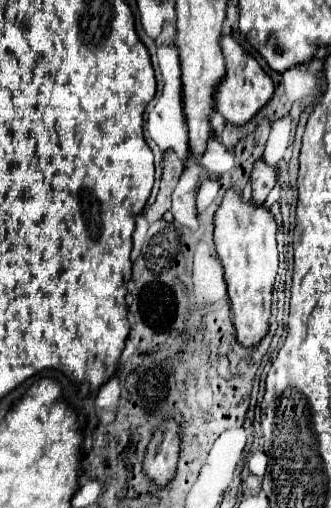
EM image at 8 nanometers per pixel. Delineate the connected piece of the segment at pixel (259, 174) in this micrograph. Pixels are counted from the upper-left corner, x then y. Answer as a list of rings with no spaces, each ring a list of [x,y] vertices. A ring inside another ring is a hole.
[[[259,160],[251,172],[251,184],[253,184],[253,204],[263,204],[271,188],[277,184],[277,172],[275,168],[267,166],[263,160]]]

